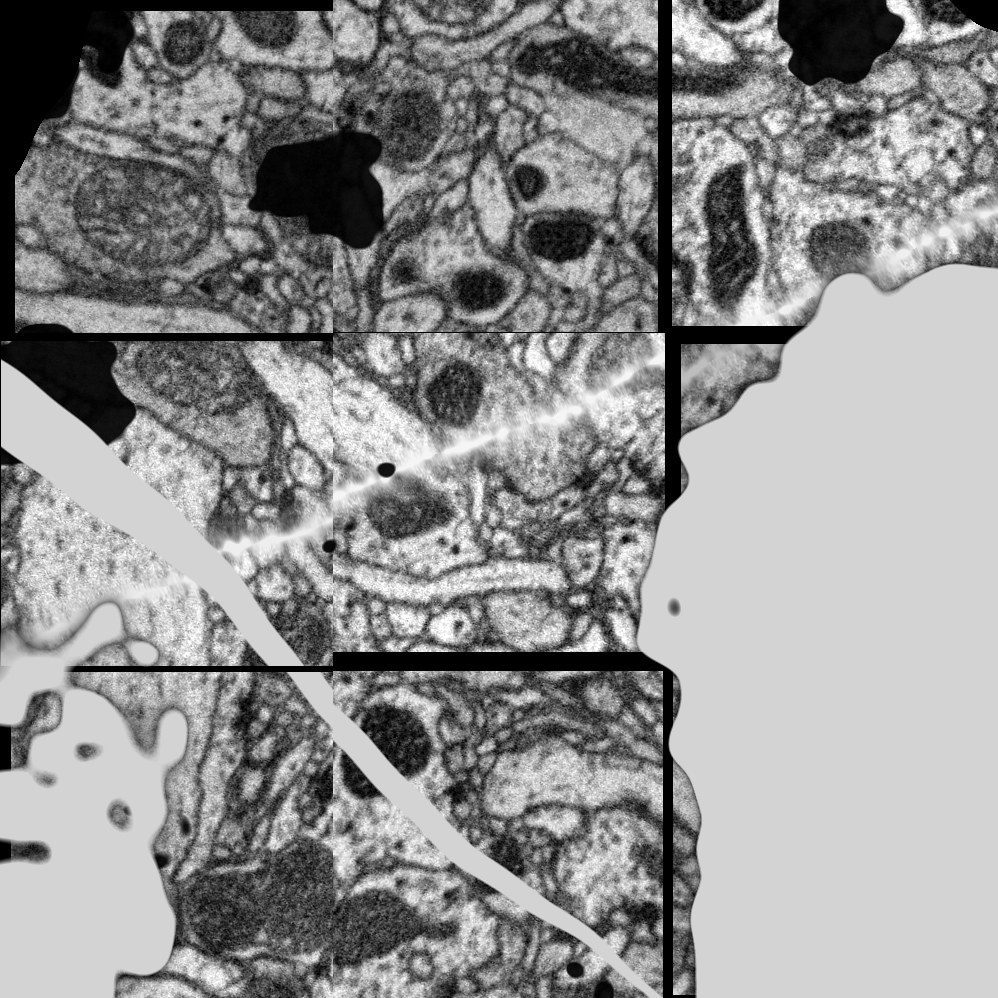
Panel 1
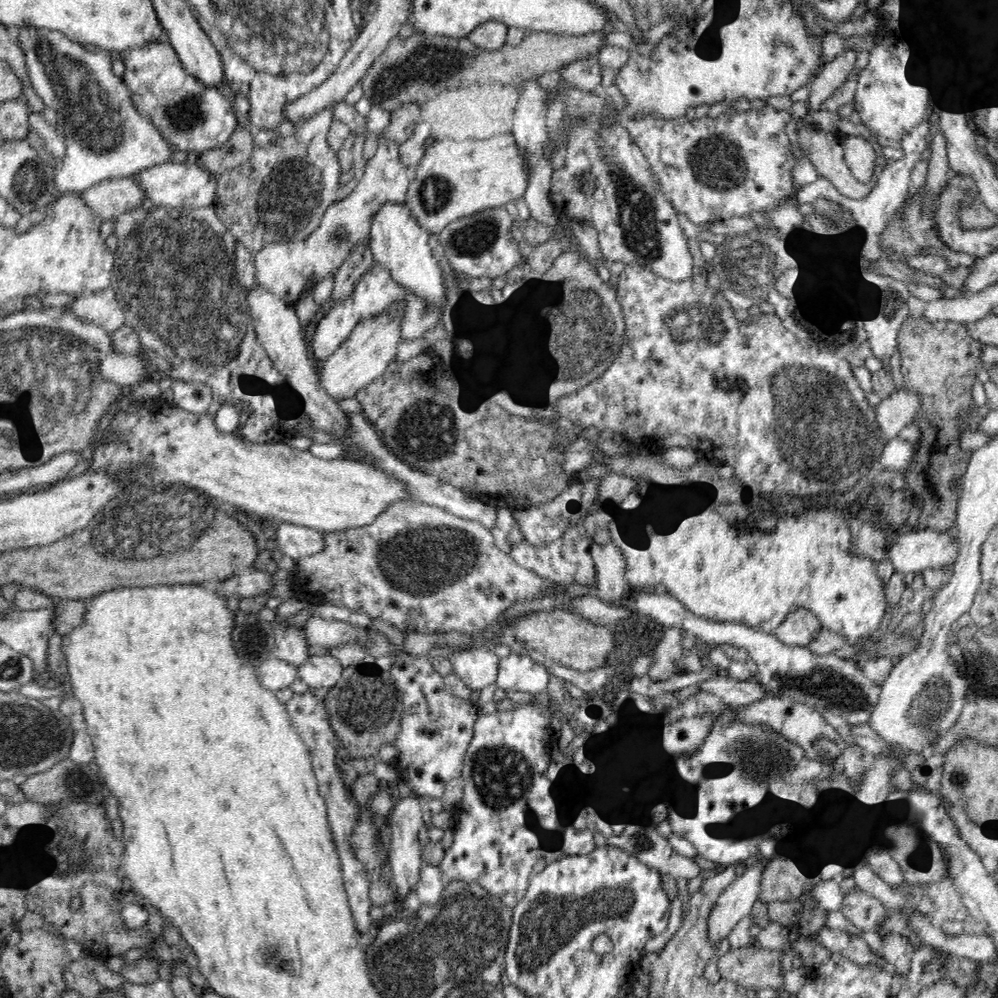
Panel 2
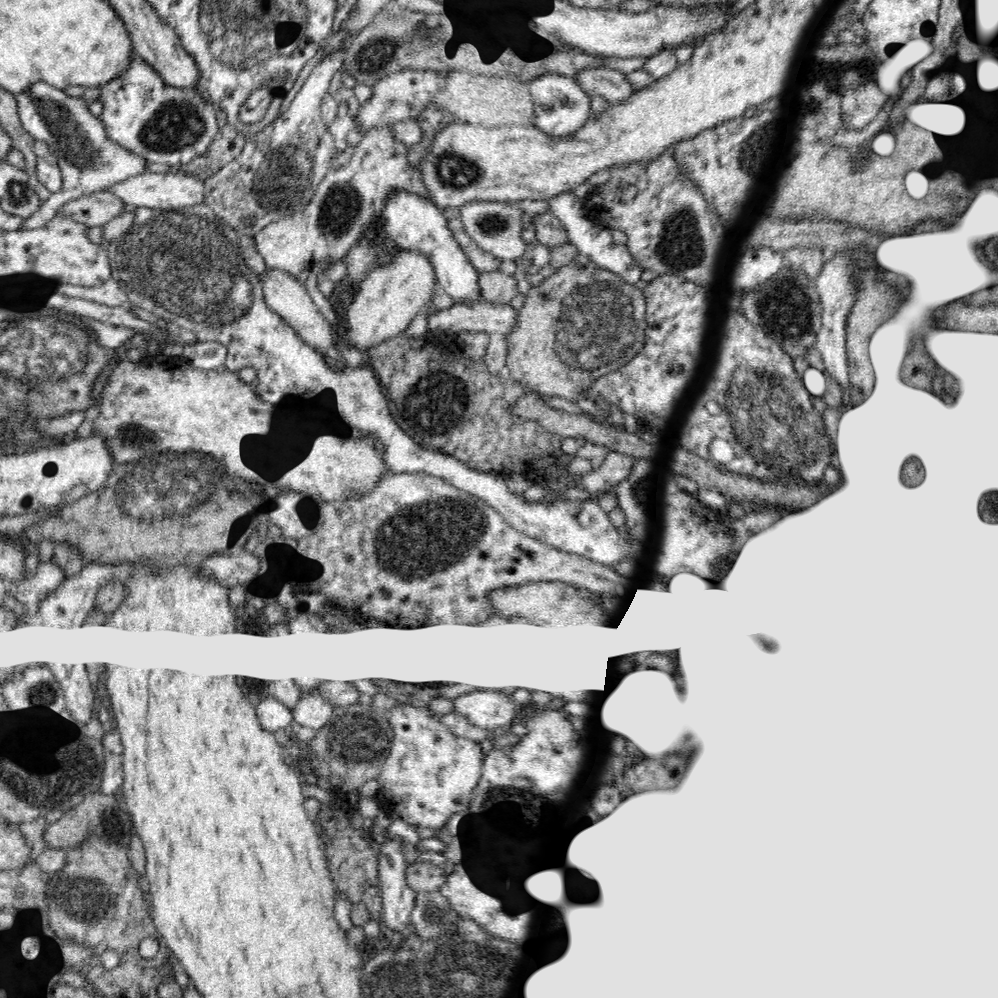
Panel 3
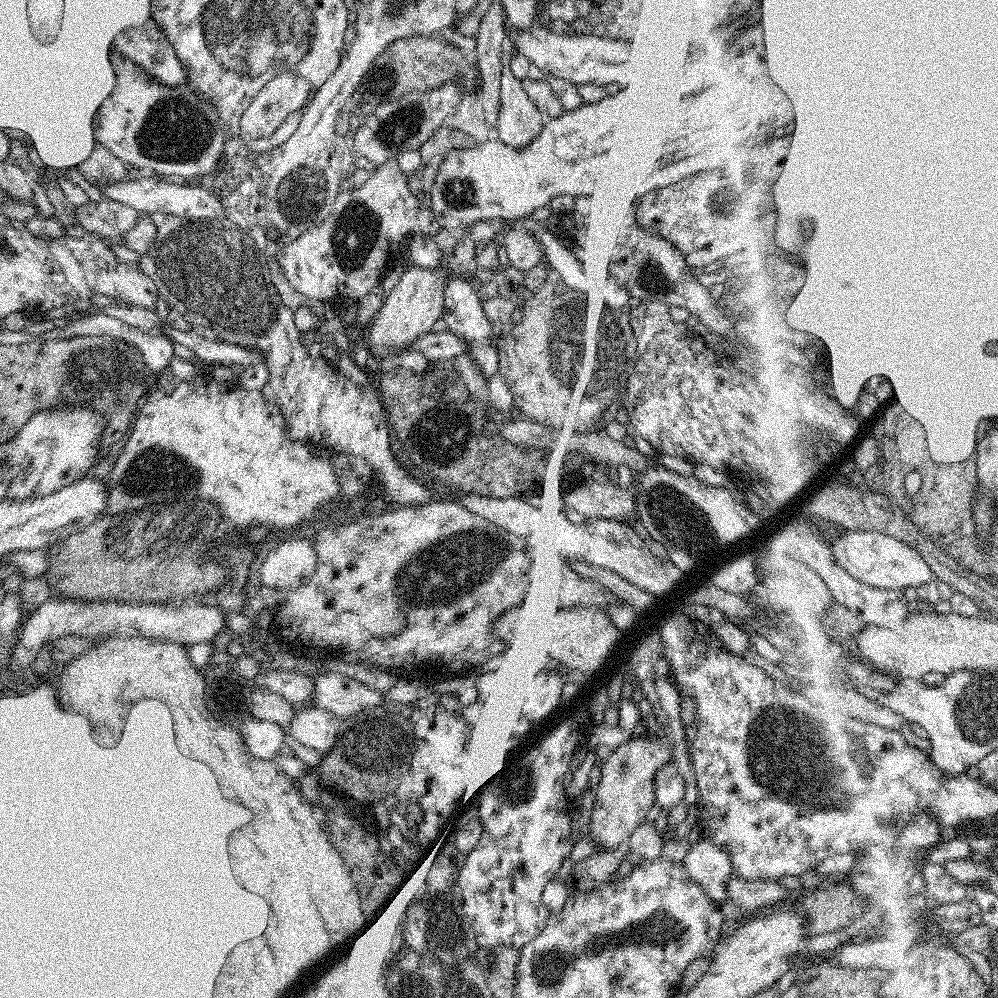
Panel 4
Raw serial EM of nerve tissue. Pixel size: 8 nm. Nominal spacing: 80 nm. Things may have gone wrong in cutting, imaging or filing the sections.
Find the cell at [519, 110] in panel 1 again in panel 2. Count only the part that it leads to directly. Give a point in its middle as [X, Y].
[288, 268]

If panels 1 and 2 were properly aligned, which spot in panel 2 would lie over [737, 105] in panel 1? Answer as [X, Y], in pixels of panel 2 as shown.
[581, 51]

